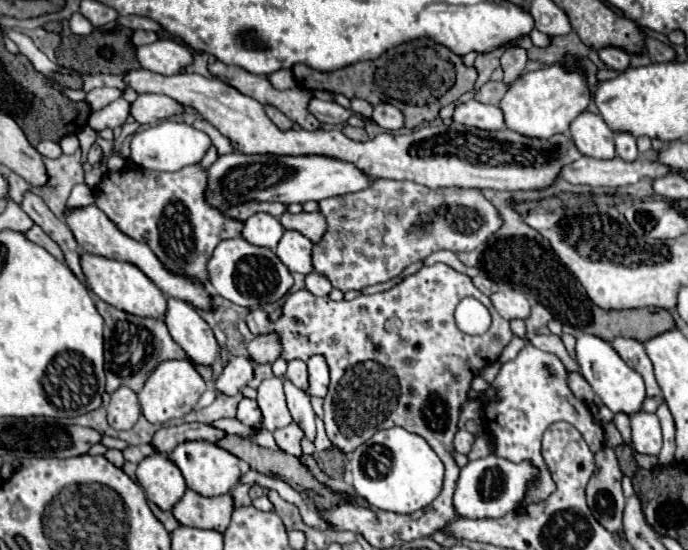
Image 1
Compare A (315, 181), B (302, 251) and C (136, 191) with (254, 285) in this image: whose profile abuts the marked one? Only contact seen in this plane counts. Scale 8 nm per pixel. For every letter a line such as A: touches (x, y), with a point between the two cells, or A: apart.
A: apart
B: touches (282, 262)
C: touches (214, 250)

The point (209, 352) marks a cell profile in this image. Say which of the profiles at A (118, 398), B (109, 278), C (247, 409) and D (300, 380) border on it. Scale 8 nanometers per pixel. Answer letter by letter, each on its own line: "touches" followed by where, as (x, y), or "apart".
A: apart
B: touches (166, 307)
C: apart
D: apart

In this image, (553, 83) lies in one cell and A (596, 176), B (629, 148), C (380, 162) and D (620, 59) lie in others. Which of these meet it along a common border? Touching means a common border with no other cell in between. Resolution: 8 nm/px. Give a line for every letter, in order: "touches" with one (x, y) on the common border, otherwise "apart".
A: apart
B: apart
C: touches (534, 137)
D: apart

